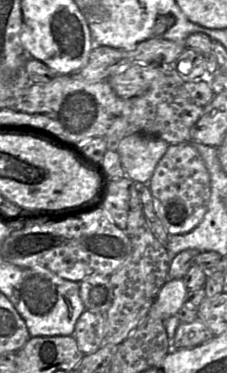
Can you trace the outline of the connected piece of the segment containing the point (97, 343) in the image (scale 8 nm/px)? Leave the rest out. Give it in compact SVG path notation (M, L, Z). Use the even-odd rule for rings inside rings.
M86 309L76 322L73 336L86 355L104 344L105 315Z

